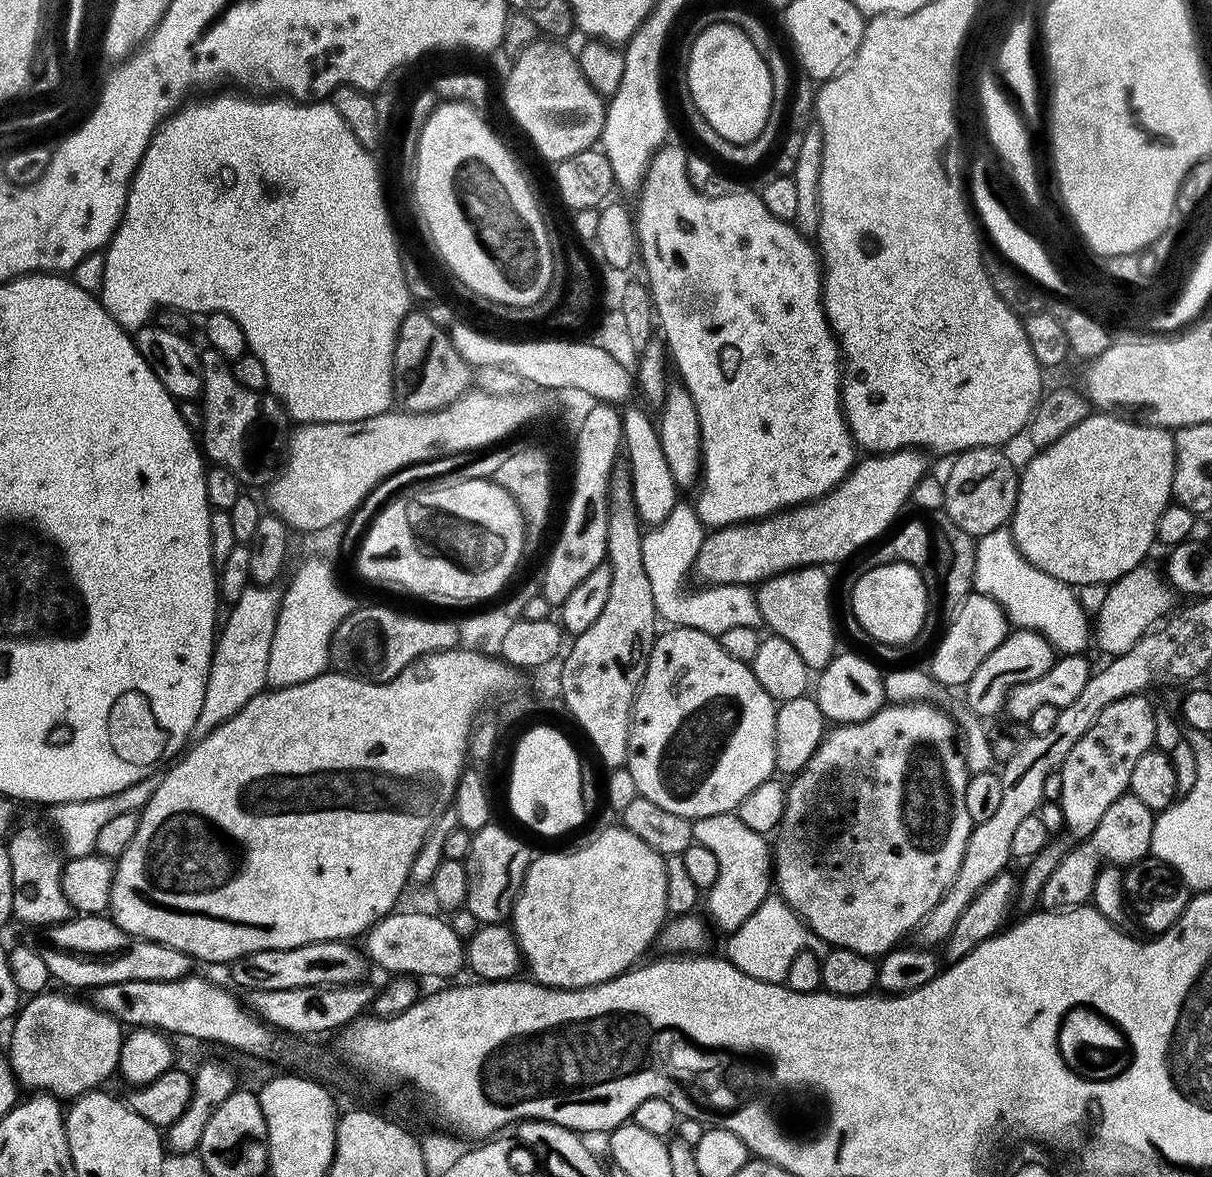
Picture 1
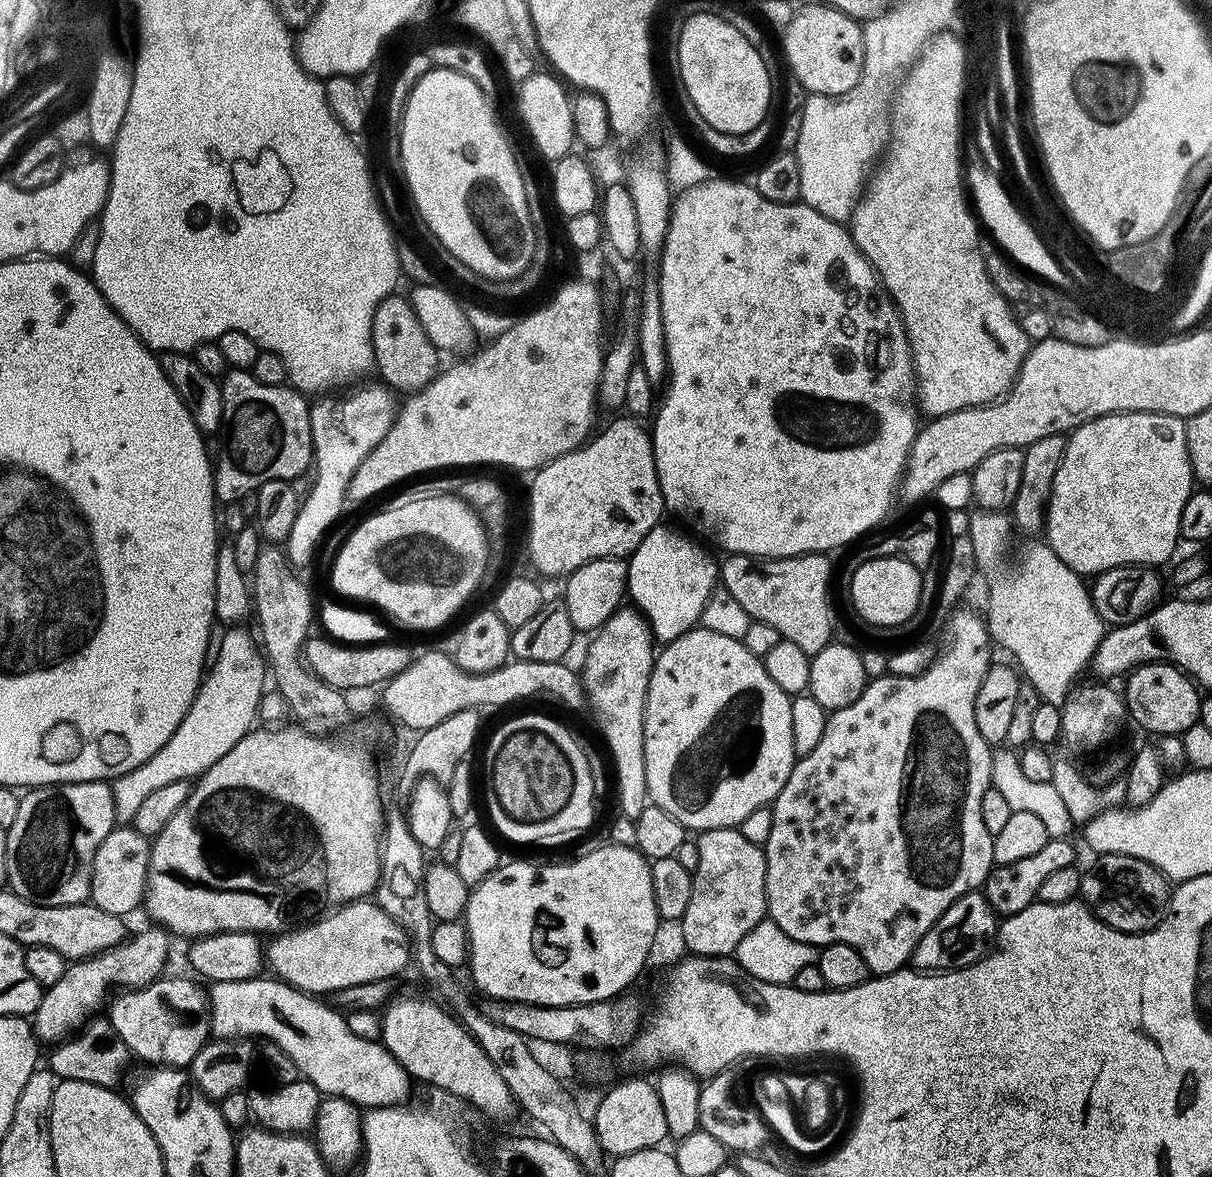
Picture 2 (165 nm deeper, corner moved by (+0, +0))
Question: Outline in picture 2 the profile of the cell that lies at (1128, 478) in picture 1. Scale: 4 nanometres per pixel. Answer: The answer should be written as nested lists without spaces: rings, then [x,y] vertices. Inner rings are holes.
[[[1121,411],[1089,420],[1067,437],[1046,513],[1046,543],[1066,566],[1092,578],[1118,566],[1161,566],[1176,556],[1176,544],[1181,543],[1182,506],[1194,491],[1184,425],[1181,417],[1161,412]]]

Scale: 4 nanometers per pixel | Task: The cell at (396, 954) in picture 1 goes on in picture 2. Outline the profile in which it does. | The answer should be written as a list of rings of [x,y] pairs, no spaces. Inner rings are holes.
[[[371,899],[339,905],[316,919],[320,918],[305,928],[293,927],[273,935],[269,944],[267,941],[266,964],[269,969],[273,968],[275,979],[284,980],[309,994],[335,994],[343,988],[366,982],[391,981],[392,976],[409,967],[410,941],[407,933]]]

